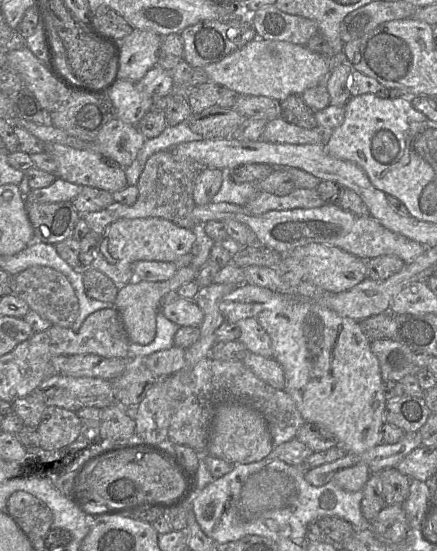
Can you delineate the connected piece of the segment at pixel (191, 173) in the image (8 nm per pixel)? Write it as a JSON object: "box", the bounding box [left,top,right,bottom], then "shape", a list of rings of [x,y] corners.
{"box":[83,150,206,235],"shape":[[[163,150],[151,155],[139,177],[138,198],[132,205],[113,202],[107,208],[83,214],[91,231],[101,235],[112,222],[121,218],[160,217],[167,219],[180,227],[192,229],[195,226],[193,209],[196,204],[193,194],[195,182],[200,172],[206,166],[189,157],[180,157],[169,150]]]}

